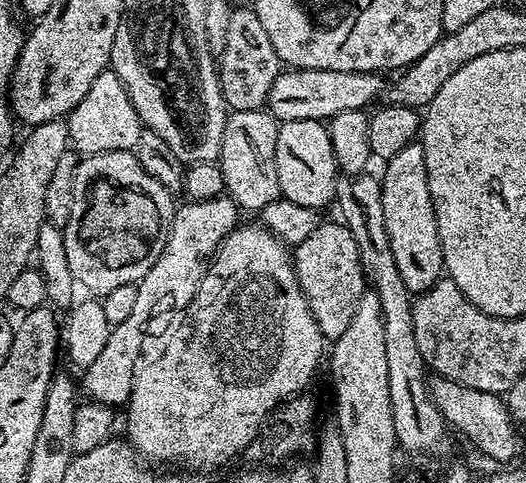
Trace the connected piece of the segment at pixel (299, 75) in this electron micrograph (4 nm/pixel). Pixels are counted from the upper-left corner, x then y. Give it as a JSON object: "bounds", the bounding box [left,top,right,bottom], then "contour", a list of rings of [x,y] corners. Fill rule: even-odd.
{"bounds":[267,68,387,123],"contour":[[[285,68],[271,85],[267,109],[278,123],[290,122],[291,120],[325,122],[339,116],[339,112],[365,110],[372,107],[378,101],[376,98],[380,94],[382,97],[387,86],[387,82],[381,78],[384,77],[380,73]]]}

